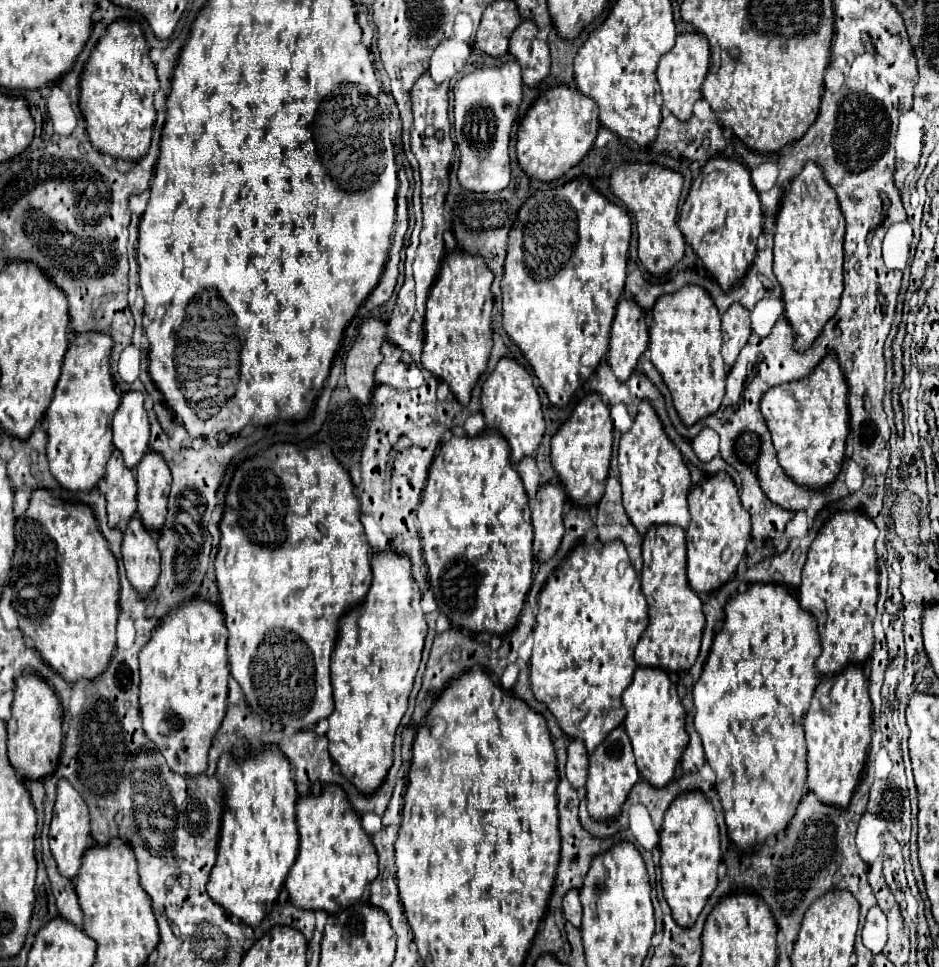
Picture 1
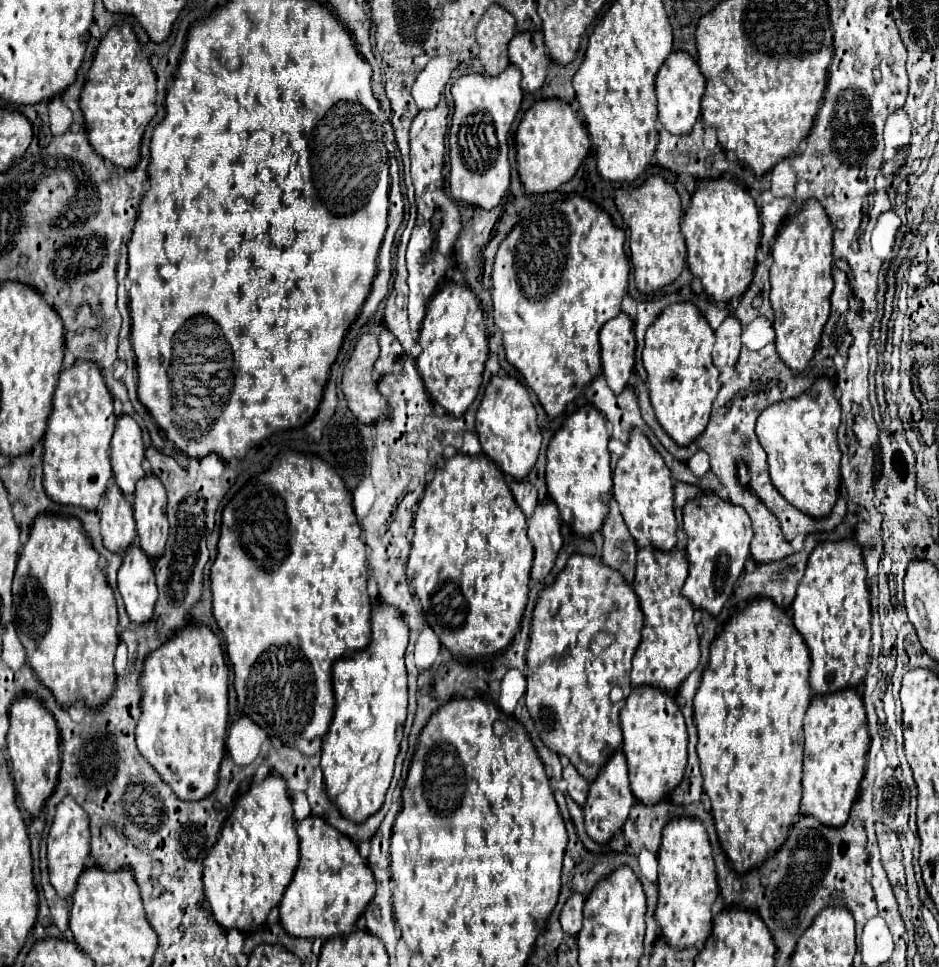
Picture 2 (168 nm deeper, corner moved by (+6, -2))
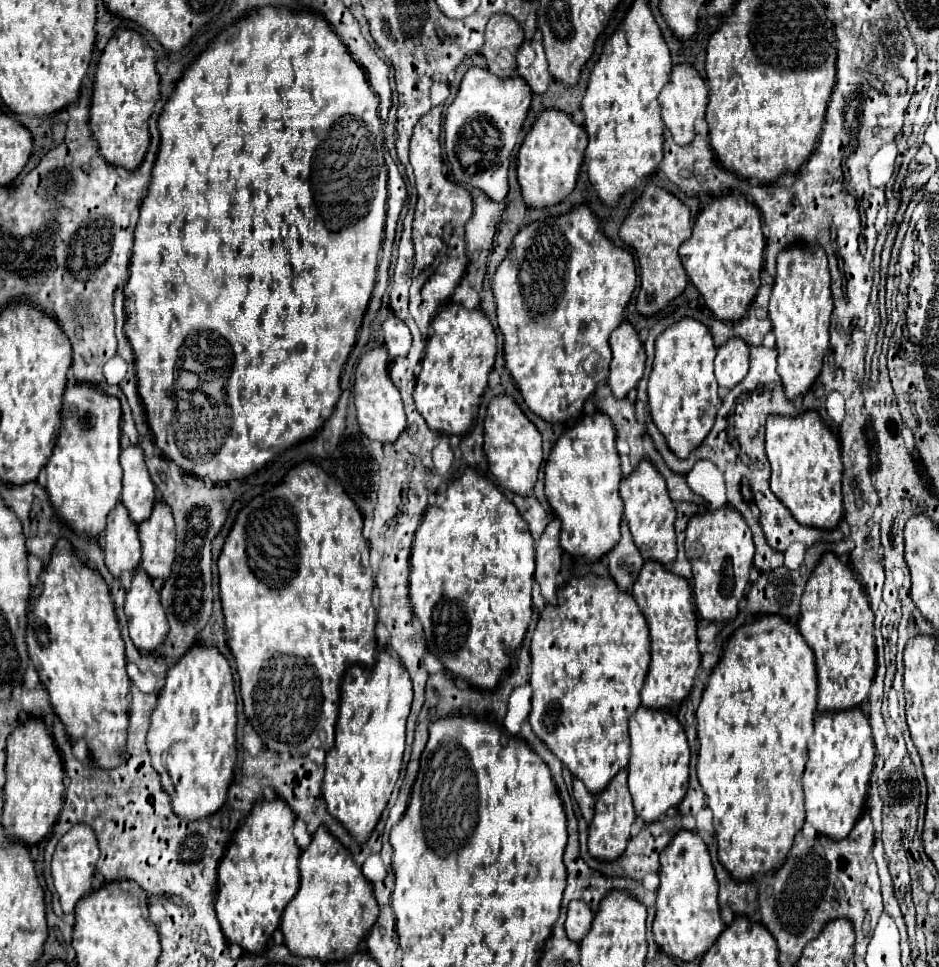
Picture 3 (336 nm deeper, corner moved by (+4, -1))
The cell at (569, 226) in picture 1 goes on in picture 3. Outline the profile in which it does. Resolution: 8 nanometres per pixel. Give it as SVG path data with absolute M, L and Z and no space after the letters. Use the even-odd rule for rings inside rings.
M588 205L518 231L510 253L494 273L492 289L504 335L506 369L538 417L564 423L582 411L586 397L608 377L608 337L620 325L634 287L634 257L604 235ZM592 353L602 357L602 369L594 375L584 371L584 361Z

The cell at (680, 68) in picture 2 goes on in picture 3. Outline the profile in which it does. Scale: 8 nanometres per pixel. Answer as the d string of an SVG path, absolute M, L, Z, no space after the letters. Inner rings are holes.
M690 63L674 65L668 85L664 85L664 89L660 91L658 101L660 101L662 121L664 121L666 129L672 133L674 141L678 141L678 145L688 145L696 135L694 121L704 117L706 103L708 103L708 89L706 89L704 79L698 75L698 71Z

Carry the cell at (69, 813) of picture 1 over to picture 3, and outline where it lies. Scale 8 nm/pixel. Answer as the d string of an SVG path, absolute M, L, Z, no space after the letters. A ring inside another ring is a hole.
M86 823L74 825L58 841L54 857L52 857L52 879L54 879L54 887L56 887L58 895L60 895L60 905L62 905L64 913L74 913L74 905L78 903L78 899L84 897L86 893L90 893L92 875L94 875L94 867L96 867L98 855L100 855L98 841L94 837L94 831Z

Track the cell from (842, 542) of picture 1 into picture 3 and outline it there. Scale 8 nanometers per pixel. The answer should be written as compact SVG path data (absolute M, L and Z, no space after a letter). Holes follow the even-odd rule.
M824 553L810 575L802 595L798 629L816 655L818 711L858 707L868 697L876 673L874 613L856 571L838 555Z

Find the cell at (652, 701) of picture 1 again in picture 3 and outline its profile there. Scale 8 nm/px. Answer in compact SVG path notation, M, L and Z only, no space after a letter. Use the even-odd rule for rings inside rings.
M640 707L630 717L632 755L628 763L628 787L636 815L644 821L656 821L672 805L678 805L688 789L690 747L682 723L666 709L654 711Z

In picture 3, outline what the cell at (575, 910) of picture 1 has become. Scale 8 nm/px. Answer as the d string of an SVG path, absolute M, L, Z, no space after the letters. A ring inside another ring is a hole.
M578 899L570 901L570 905L568 905L568 919L566 919L568 939L578 943L586 935L586 931L590 929L592 917L594 917L594 913L592 913L592 909L584 901L578 901Z

